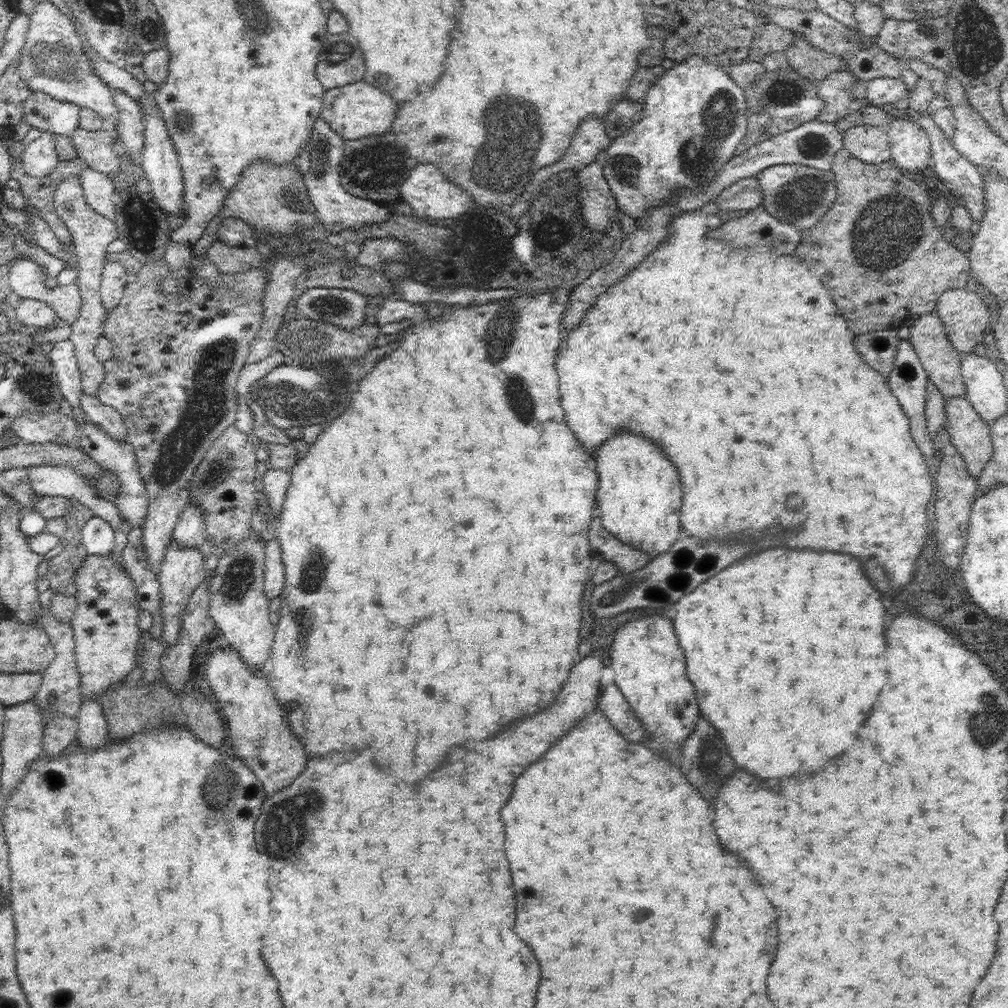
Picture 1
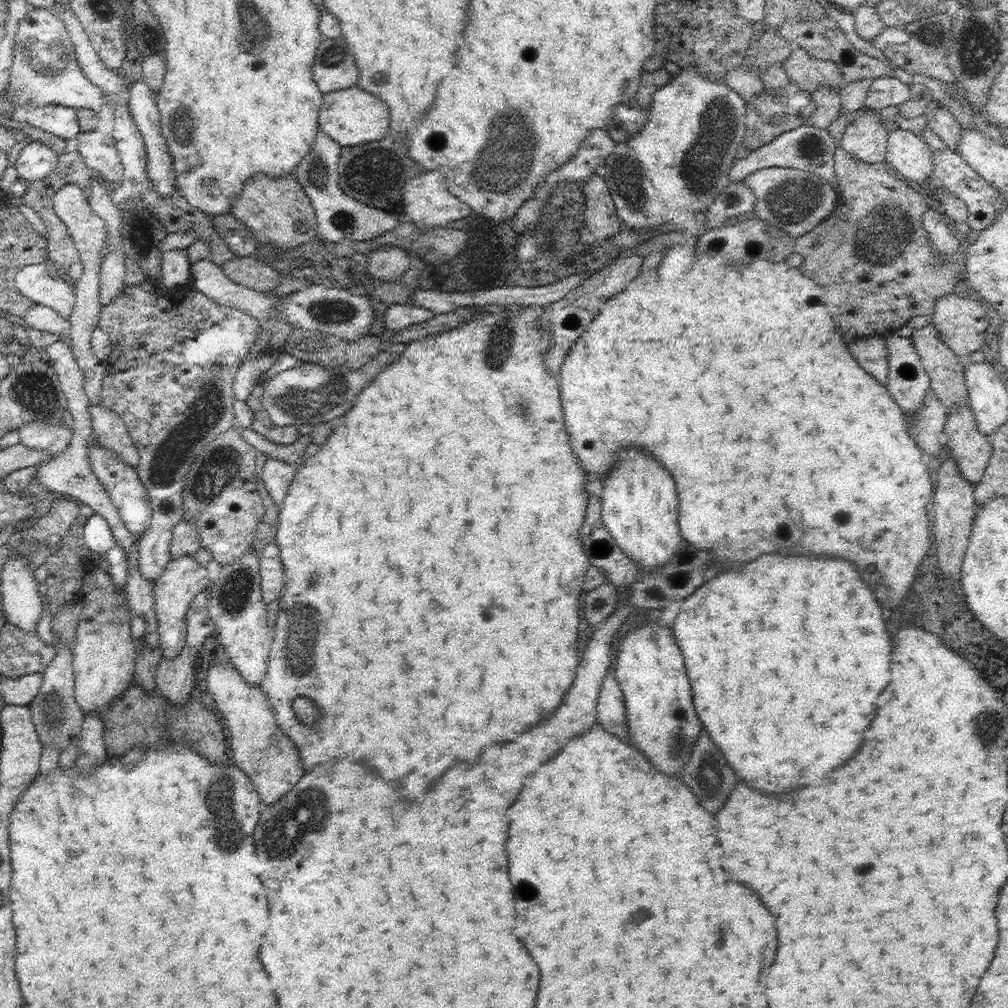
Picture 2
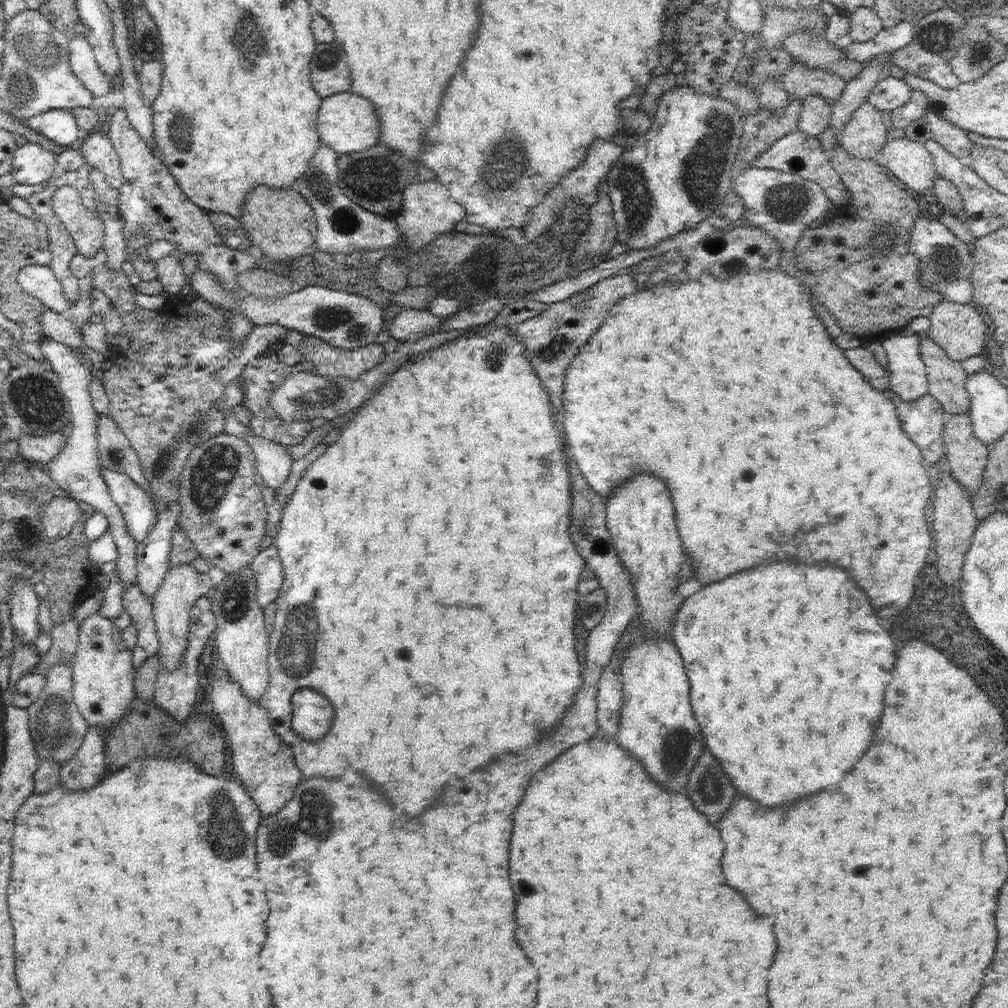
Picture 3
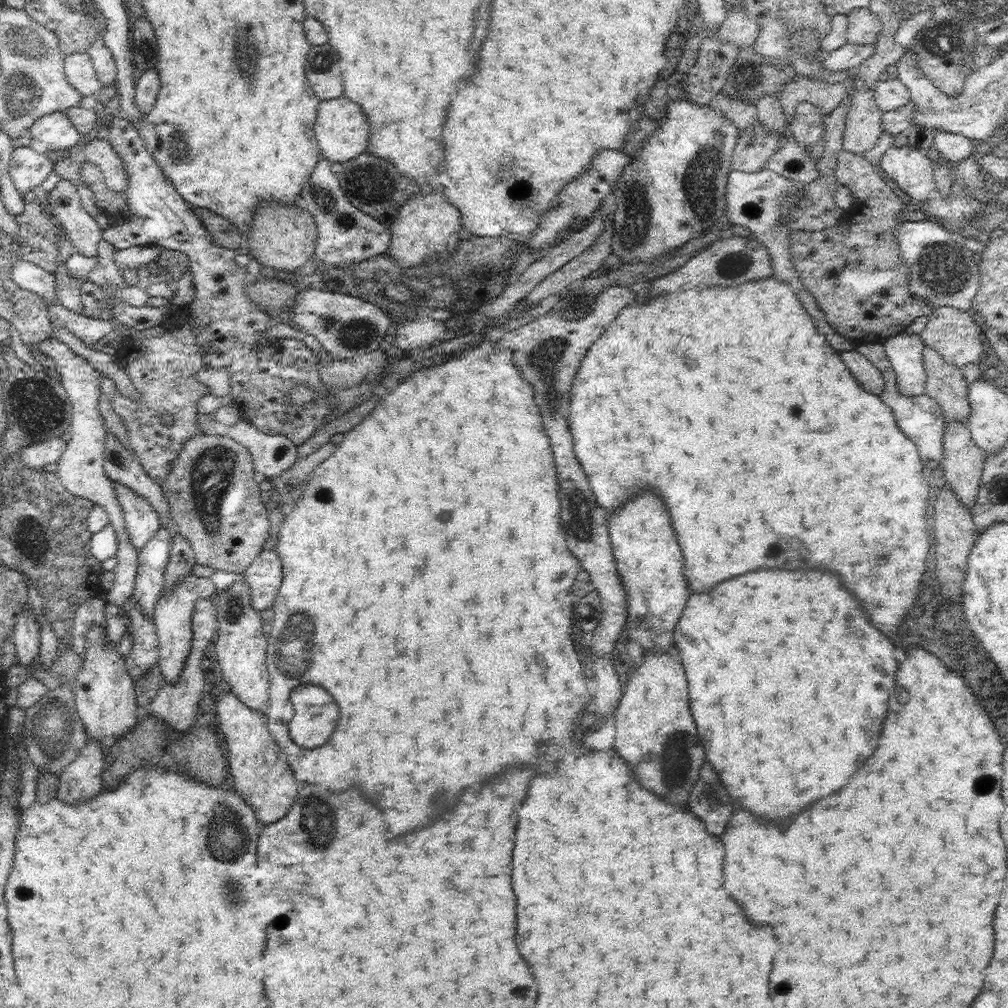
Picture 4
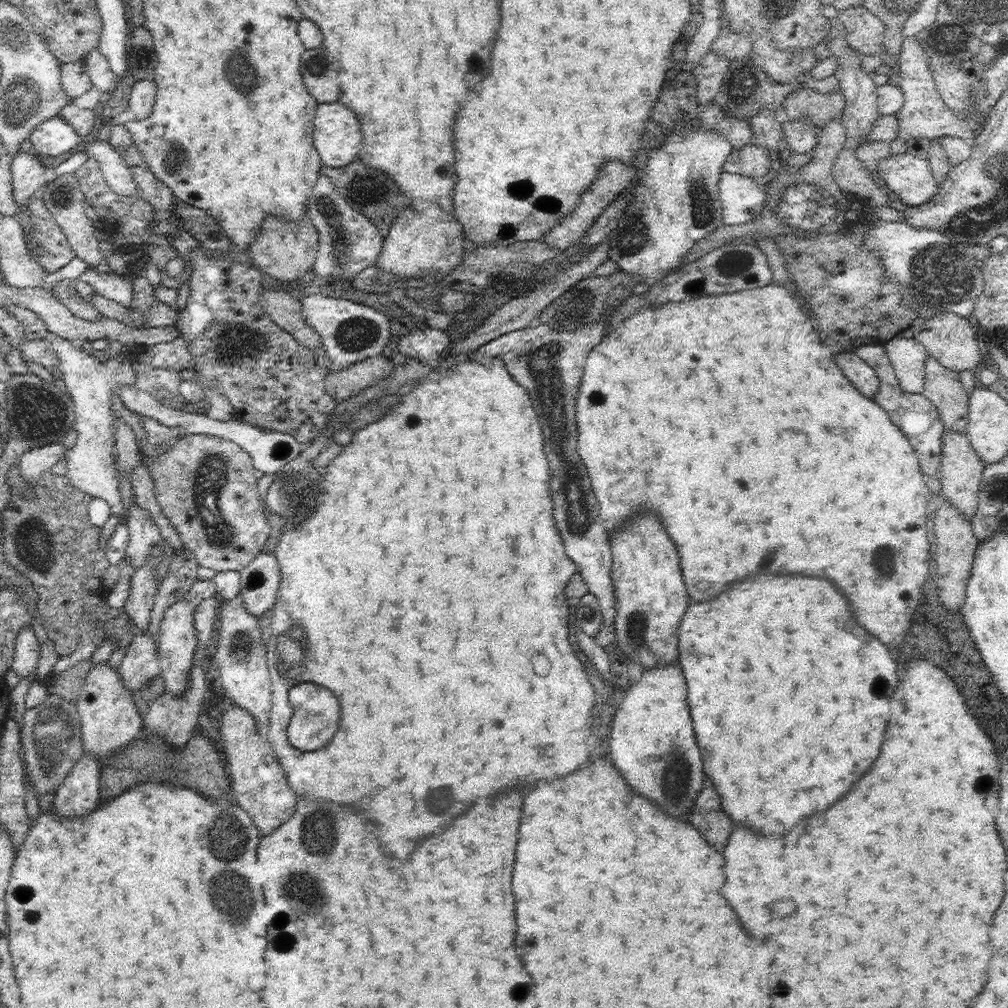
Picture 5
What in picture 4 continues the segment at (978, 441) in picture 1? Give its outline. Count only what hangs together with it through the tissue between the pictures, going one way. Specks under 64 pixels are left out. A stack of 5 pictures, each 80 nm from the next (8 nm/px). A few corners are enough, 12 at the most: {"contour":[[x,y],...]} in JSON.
{"contour":[[966,422],[945,423],[943,470],[958,500],[979,498],[986,453]]}

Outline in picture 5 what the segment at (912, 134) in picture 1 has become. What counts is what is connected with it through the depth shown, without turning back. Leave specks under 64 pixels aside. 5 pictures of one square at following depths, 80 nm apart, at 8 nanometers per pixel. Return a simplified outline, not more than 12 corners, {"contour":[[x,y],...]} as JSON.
{"contour":[[890,155],[876,173],[908,207],[939,192],[926,156]]}

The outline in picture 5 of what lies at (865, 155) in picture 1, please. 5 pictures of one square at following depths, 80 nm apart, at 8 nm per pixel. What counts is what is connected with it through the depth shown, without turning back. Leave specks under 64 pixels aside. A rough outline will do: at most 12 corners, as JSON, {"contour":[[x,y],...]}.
{"contour":[[827,19],[822,41],[837,58],[834,75],[845,98],[841,116],[847,147],[866,142],[880,117],[877,85],[847,30]]}

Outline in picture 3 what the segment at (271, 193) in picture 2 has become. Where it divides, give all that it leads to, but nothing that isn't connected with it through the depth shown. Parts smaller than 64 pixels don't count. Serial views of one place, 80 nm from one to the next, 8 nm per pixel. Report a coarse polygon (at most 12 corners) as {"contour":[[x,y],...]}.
{"contour":[[293,187],[252,189],[240,217],[264,260],[316,246],[317,218]]}

